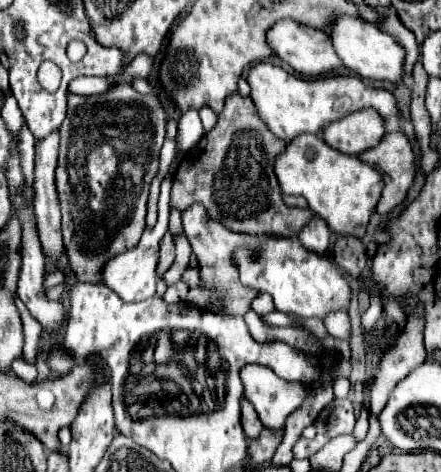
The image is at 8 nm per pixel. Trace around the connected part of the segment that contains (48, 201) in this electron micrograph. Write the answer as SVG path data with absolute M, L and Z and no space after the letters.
M55 130L43 140L37 140L37 156L35 156L35 216L37 216L37 226L39 226L39 240L43 246L45 258L51 262L57 262L63 254L63 238L61 238L61 210L59 210L59 200L57 200L57 190L55 190L55 168L57 168L57 152L59 152L59 132Z

